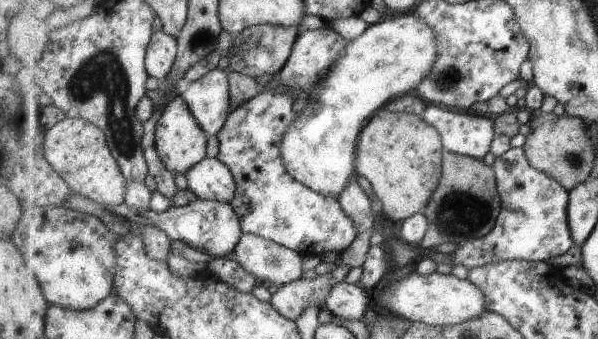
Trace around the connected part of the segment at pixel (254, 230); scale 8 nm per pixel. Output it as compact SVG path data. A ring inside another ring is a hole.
M269 91L259 93L254 99L232 111L227 124L223 125L223 129L219 131L219 139L221 139L219 157L231 169L237 187L236 197L233 197L230 203L241 219L244 233L272 240L297 251L301 256L320 256L323 253L331 253L331 251L337 251L339 255L343 255L343 251L349 249L359 236L357 221L353 221L353 217L345 212L339 201L340 197L323 195L323 193L313 191L311 187L303 185L289 174L281 159L281 141L283 141L287 129L299 117L296 108L299 96L295 94L292 92L291 95L275 95Z

